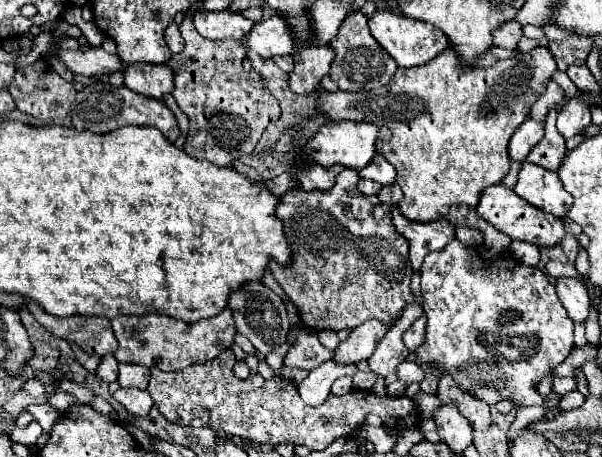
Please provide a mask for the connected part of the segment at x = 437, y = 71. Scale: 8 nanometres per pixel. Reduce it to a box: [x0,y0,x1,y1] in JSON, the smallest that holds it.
[316,47,556,249]

